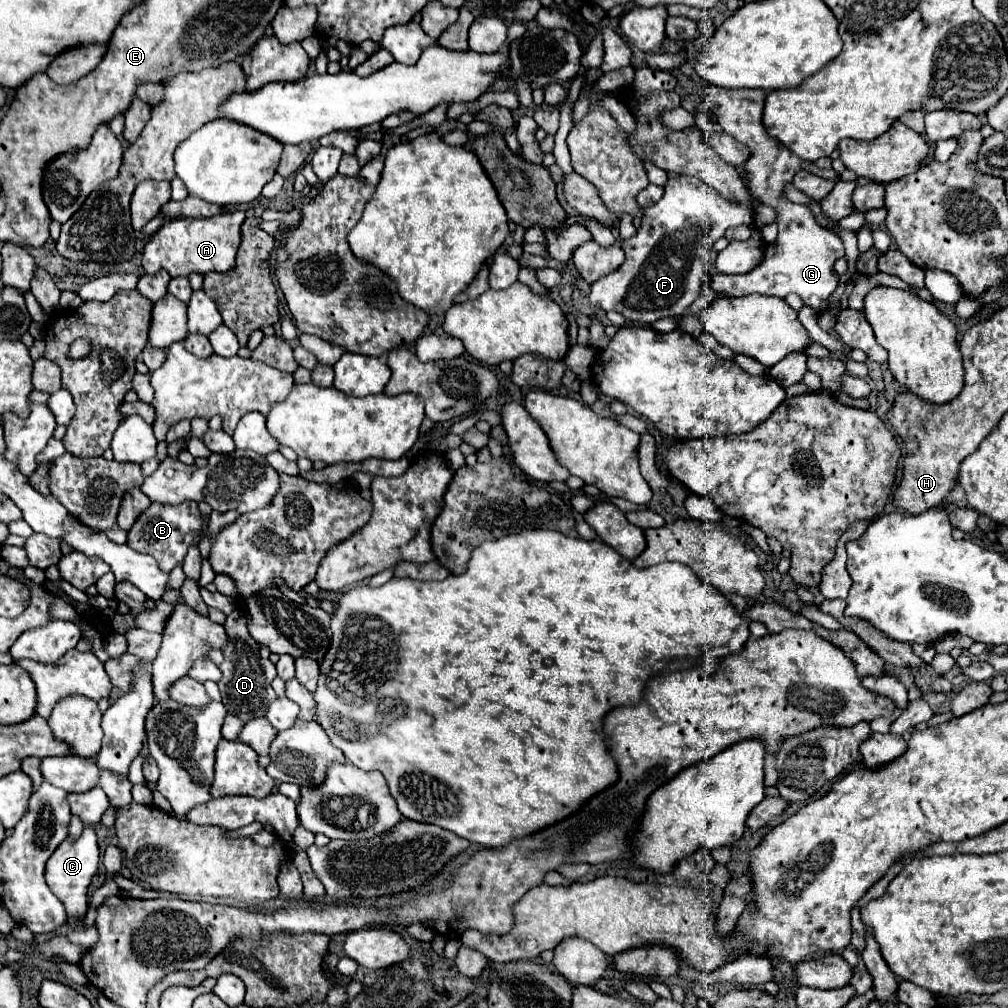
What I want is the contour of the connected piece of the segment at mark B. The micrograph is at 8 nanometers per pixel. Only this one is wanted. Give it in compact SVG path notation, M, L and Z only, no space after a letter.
M181 502L175 506L151 504L133 524L127 546L137 552L155 556L155 560L159 562L159 568L163 568L163 572L171 572L175 566L183 564L183 558L187 556L189 546L195 546L205 538L207 526L209 526L209 518L199 512L197 502Z

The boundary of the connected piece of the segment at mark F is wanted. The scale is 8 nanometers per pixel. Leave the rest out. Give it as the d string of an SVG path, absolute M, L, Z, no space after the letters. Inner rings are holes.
M695 176L671 178L665 184L663 198L645 208L643 224L637 234L621 242L625 252L621 268L591 286L591 306L609 312L617 310L619 304L619 314L627 318L629 326L647 326L659 318L683 314L683 310L699 296L701 288L711 280L711 246L715 240L719 240L727 228L751 224L753 216L749 208L723 200L711 184ZM687 230L701 230L701 238L697 242L685 242ZM673 244L679 248L671 248Z

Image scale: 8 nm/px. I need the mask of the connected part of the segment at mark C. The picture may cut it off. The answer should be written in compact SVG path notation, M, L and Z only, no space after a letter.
M85 828L81 838L77 842L61 842L57 852L47 860L47 870L45 870L45 880L51 892L63 900L63 906L67 908L69 920L77 920L85 916L87 912L87 888L91 884L91 878L95 876L99 866L99 846L97 846L97 836L93 828Z

